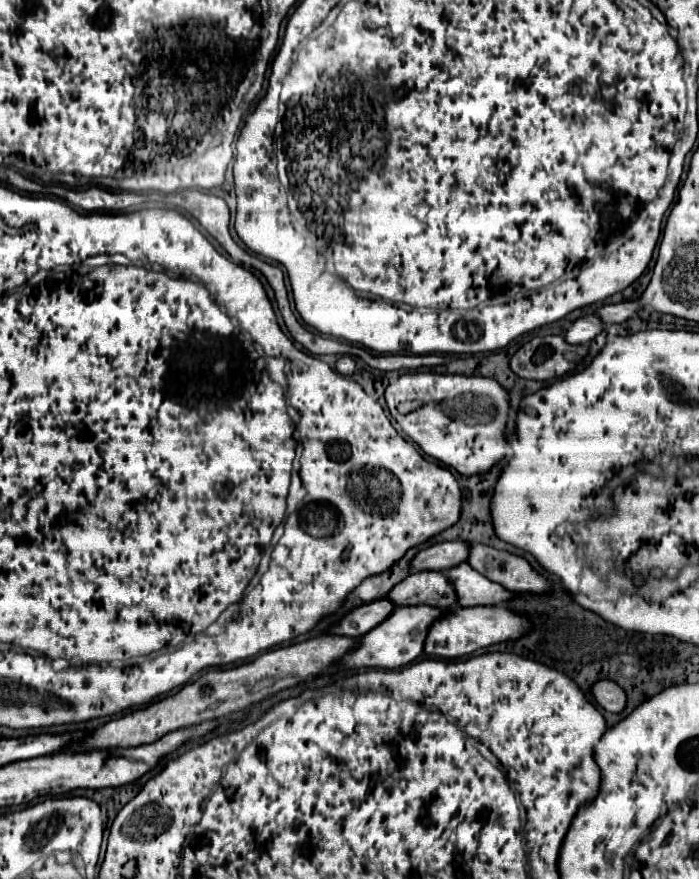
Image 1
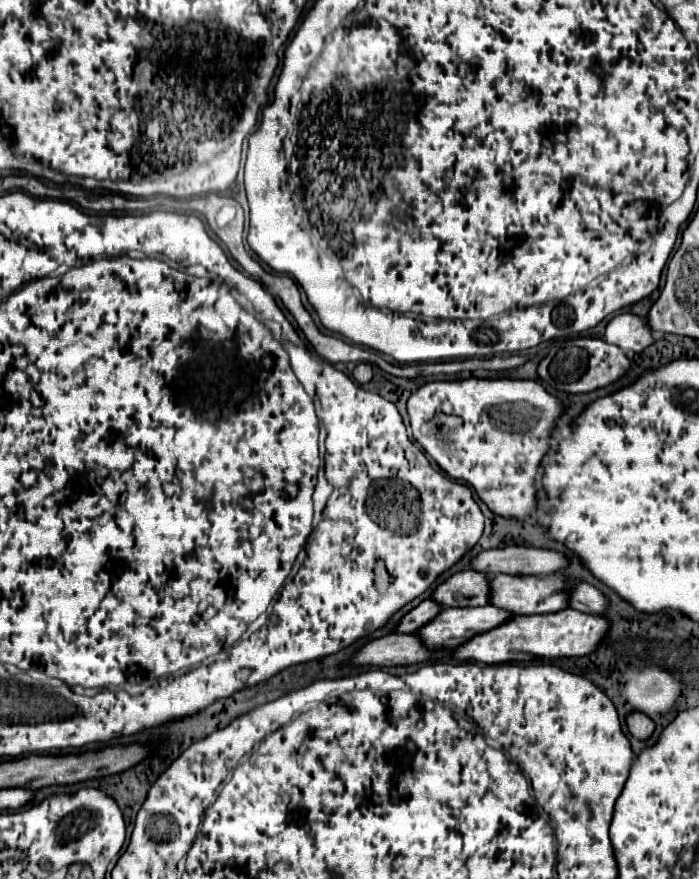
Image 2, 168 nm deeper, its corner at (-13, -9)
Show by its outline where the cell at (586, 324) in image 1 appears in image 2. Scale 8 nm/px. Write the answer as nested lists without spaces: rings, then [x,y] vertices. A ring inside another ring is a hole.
[[[619,314],[607,324],[605,342],[615,344],[625,352],[641,352],[653,344],[653,338],[645,318],[635,314]]]

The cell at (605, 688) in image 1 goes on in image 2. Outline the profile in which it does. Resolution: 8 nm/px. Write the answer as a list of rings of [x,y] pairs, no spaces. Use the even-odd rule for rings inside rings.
[[[633,710],[633,712],[627,714],[627,728],[629,728],[629,732],[631,732],[635,738],[647,740],[647,738],[653,734],[655,724],[653,724],[653,720],[651,720],[647,714],[643,714],[643,712],[639,712],[639,710]]]

